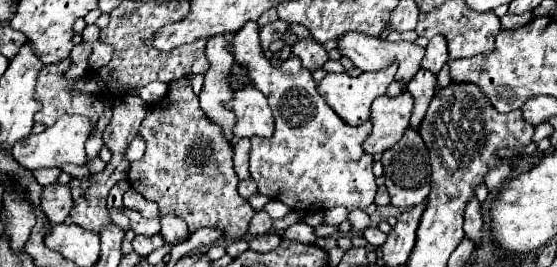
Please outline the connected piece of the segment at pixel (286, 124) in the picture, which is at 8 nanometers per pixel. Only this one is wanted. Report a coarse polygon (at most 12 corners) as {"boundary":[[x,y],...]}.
{"boundary":[[257,22],[233,37],[267,97],[273,137],[250,138],[259,193],[291,209],[367,209],[363,149],[291,55],[273,67]]}

